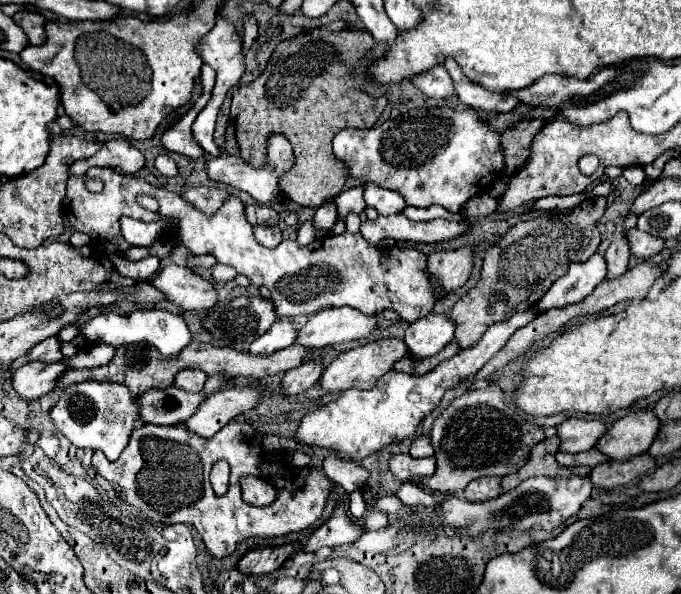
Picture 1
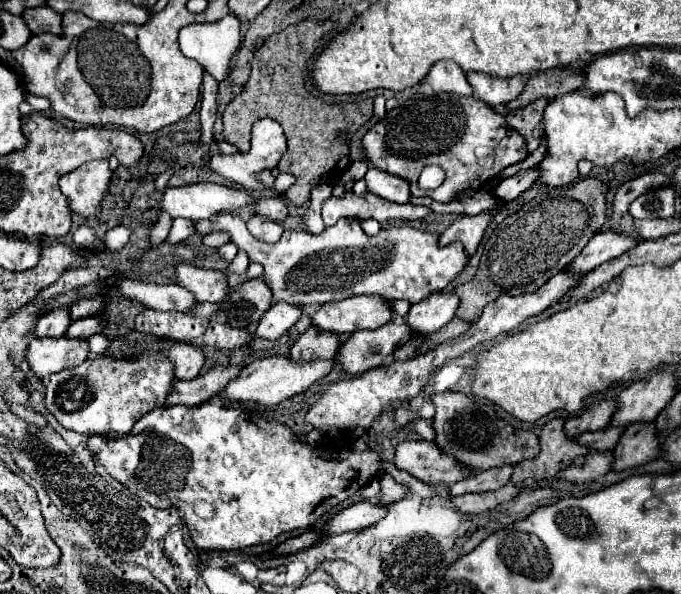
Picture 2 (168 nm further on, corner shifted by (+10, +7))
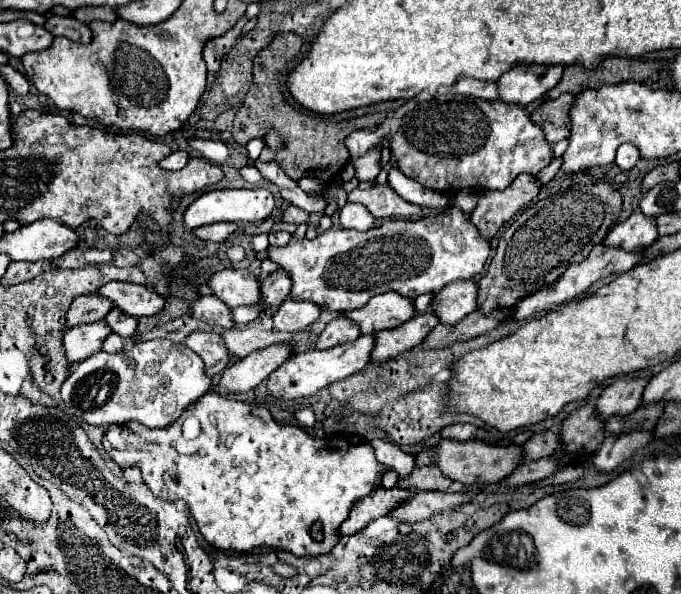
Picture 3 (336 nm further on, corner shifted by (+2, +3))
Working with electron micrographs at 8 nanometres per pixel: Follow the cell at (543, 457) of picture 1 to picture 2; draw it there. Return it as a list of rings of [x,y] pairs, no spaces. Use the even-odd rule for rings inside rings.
[[[552,419],[540,429],[540,455],[516,463],[510,477],[512,483],[520,485],[528,479],[540,481],[554,477],[562,469],[562,465],[570,465],[576,457],[588,453],[586,447],[580,447],[574,439],[568,439],[562,429],[564,419]]]

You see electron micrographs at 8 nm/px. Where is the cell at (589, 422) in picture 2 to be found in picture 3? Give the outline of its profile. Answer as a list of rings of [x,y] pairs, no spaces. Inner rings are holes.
[[[618,379],[610,383],[598,403],[598,415],[608,419],[610,415],[628,415],[642,405],[642,393],[648,385],[648,379]]]

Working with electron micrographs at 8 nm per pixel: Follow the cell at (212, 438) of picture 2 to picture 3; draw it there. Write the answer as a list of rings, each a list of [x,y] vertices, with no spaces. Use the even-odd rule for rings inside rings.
[[[212,391],[192,403],[178,421],[164,429],[148,429],[136,421],[128,425],[110,425],[102,443],[106,453],[120,467],[140,467],[144,483],[156,497],[184,501],[210,545],[236,551],[250,551],[266,545],[292,551],[298,557],[330,553],[340,541],[338,529],[348,517],[354,501],[366,497],[380,485],[382,471],[370,443],[348,445],[344,435],[338,435],[338,443],[334,439],[320,439],[296,425],[281,425],[274,421],[266,405],[248,405]],[[314,521],[322,521],[322,543],[316,543],[310,537]]]

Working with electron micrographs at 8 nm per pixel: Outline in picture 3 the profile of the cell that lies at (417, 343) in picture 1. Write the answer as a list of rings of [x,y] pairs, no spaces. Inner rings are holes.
[[[456,281],[456,285],[446,285],[432,299],[432,311],[446,325],[456,325],[462,317],[476,311],[478,285],[474,281]]]

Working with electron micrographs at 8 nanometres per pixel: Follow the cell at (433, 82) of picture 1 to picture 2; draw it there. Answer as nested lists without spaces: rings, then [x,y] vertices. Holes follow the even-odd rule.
[[[438,61],[432,65],[428,75],[424,77],[424,83],[428,83],[434,91],[444,93],[456,93],[456,95],[472,95],[472,89],[460,71],[460,67],[452,61]]]

